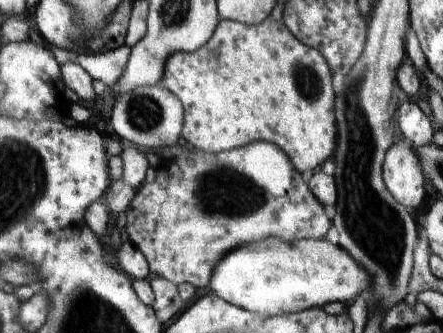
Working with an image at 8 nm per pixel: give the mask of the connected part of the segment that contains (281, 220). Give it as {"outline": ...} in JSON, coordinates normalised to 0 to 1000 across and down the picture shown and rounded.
{"outline":[[[576,423],[567,447],[521,447],[494,465],[445,447],[411,453],[395,477],[350,511],[348,547],[325,547],[305,574],[282,634],[291,724],[323,760],[341,829],[368,832],[400,859],[431,850],[440,865],[458,868],[479,847],[490,778],[521,748],[598,724],[603,712],[625,712],[648,730],[734,712],[749,658],[693,559],[682,523],[666,508],[648,459],[607,423]]]}

